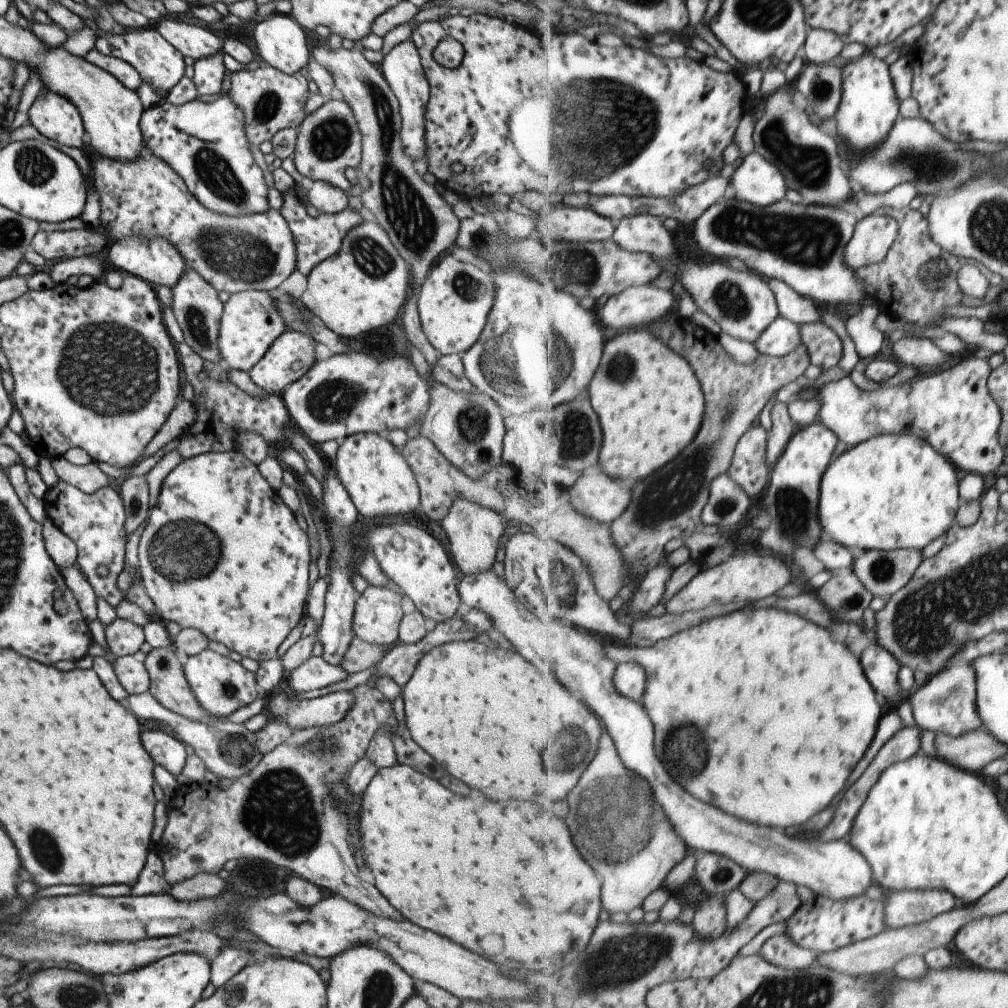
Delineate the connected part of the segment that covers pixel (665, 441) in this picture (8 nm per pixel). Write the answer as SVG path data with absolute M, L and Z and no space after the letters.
M644 328L619 332L617 338L606 342L602 360L603 366L599 368L599 374L595 375L595 382L591 386L591 402L605 432L601 468L611 477L633 478L638 482L678 457L698 436L706 416L702 380L682 354L677 354L666 342L661 342Z

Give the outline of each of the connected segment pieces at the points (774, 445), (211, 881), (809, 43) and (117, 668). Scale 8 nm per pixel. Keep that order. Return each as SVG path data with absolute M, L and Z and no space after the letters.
M777 401L772 406L772 428L768 433L768 465L773 468L774 464L783 454L790 438L795 434L795 421L791 418L789 404Z
M197 873L181 882L175 883L168 893L178 901L194 901L213 898L226 889L225 881L217 873Z
M810 29L803 47L808 62L822 65L837 58L845 48L845 44L836 32L827 29Z
M137 655L115 657L111 663L113 672L128 695L148 692L150 678Z

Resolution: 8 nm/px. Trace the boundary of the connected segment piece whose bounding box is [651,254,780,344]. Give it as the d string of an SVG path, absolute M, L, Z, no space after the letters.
M680 256L657 259L660 265L658 277L651 282L659 289L671 291L674 281L680 279L696 306L717 324L722 332L735 338L756 343L756 340L777 320L780 308L768 279L756 271L735 270L721 260L714 262L681 262Z

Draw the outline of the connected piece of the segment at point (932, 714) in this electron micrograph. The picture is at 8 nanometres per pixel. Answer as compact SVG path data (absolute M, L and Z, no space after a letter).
M971 663L961 667L943 669L935 676L927 679L918 690L908 694L912 705L913 718L924 730L932 730L938 735L960 737L984 728L978 709L978 688L976 672Z

